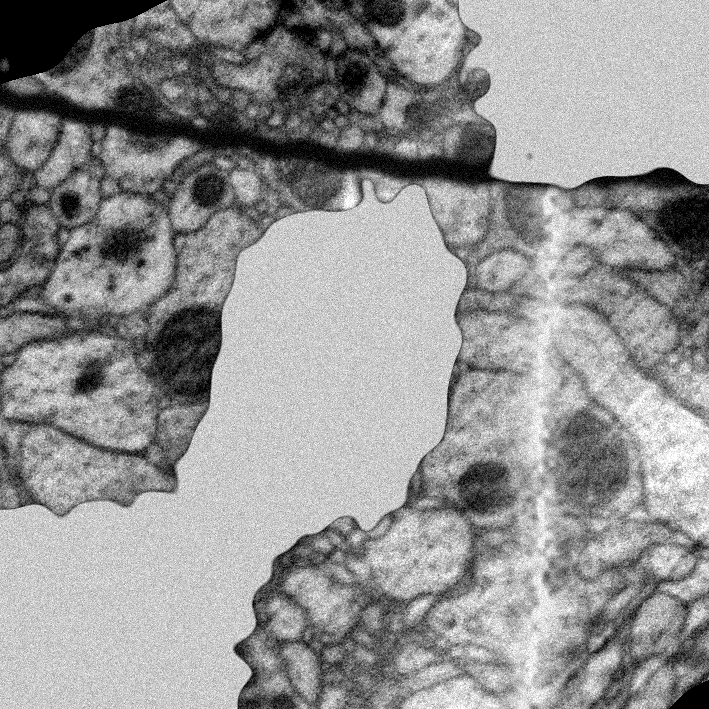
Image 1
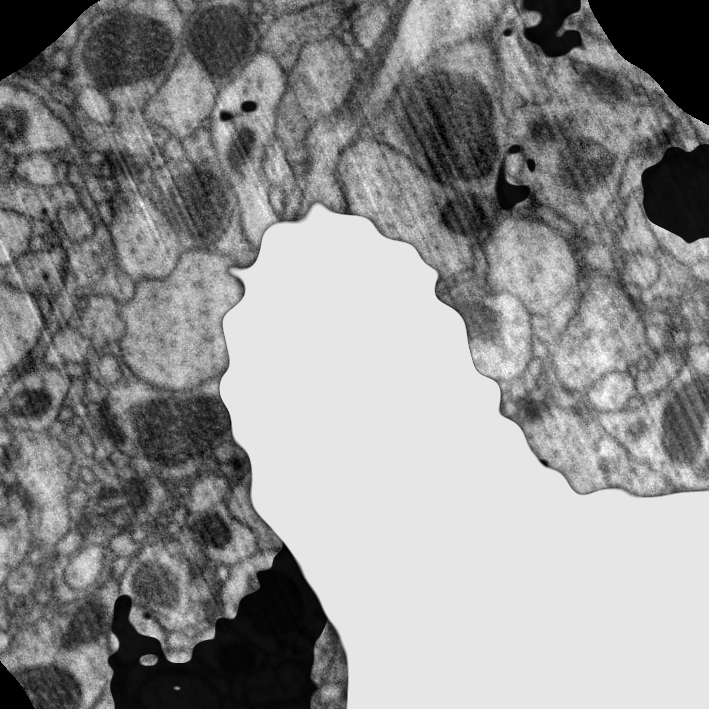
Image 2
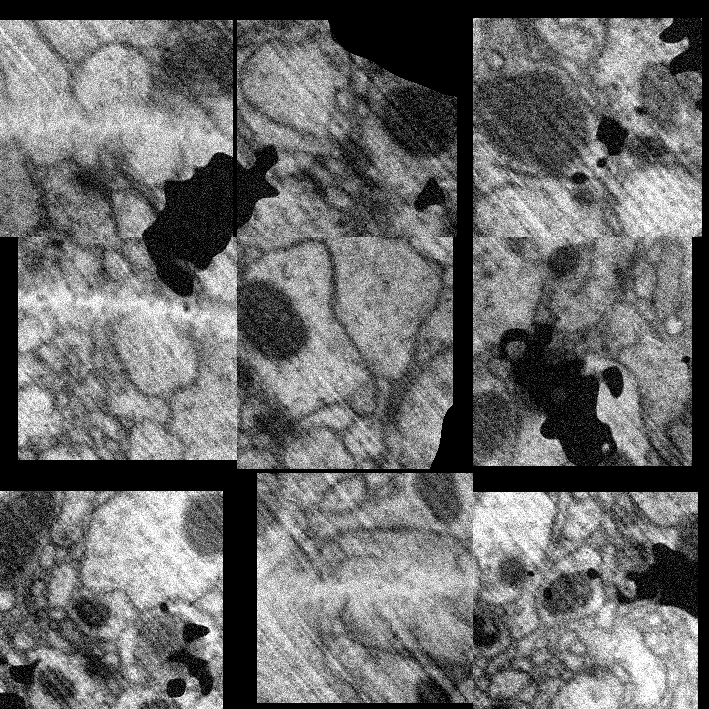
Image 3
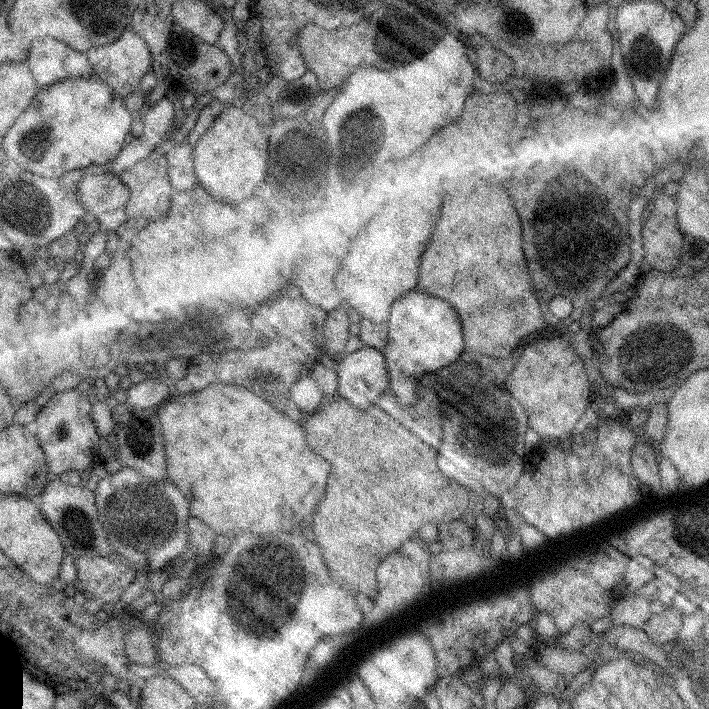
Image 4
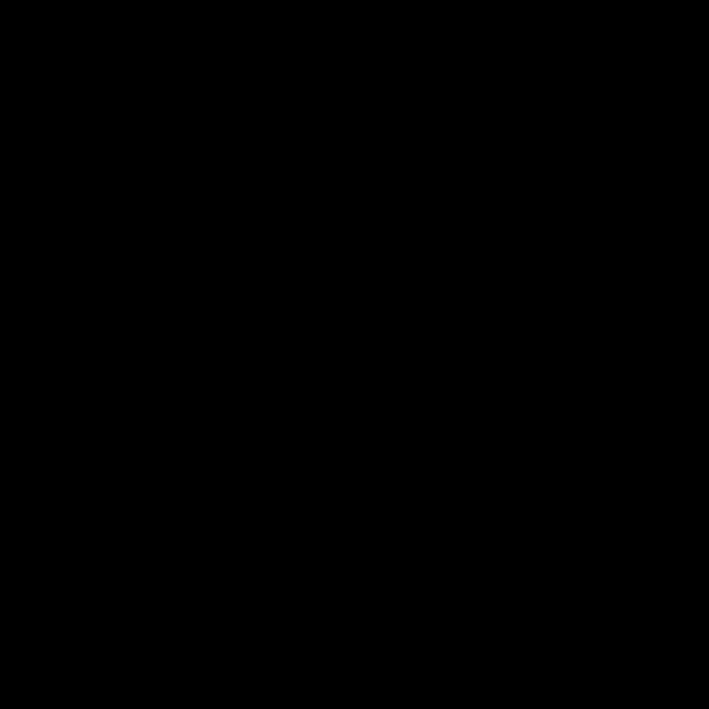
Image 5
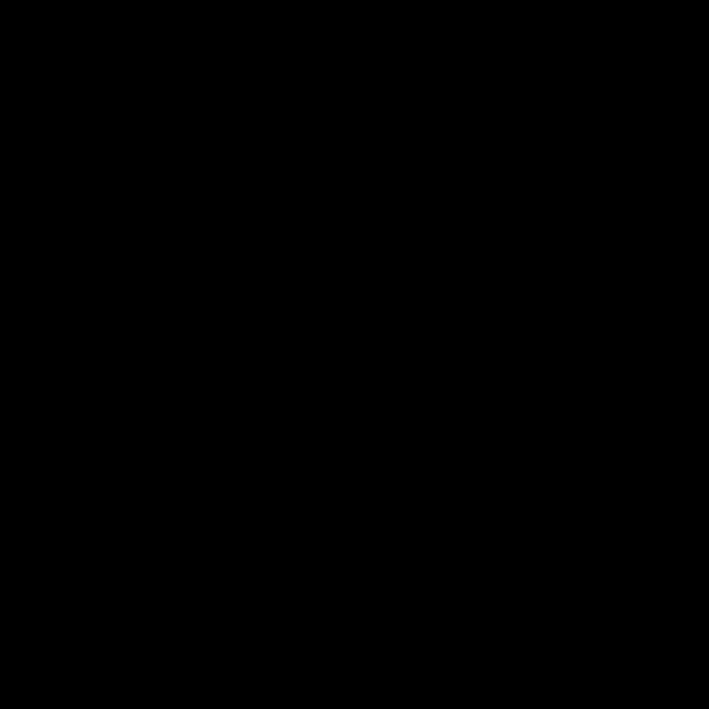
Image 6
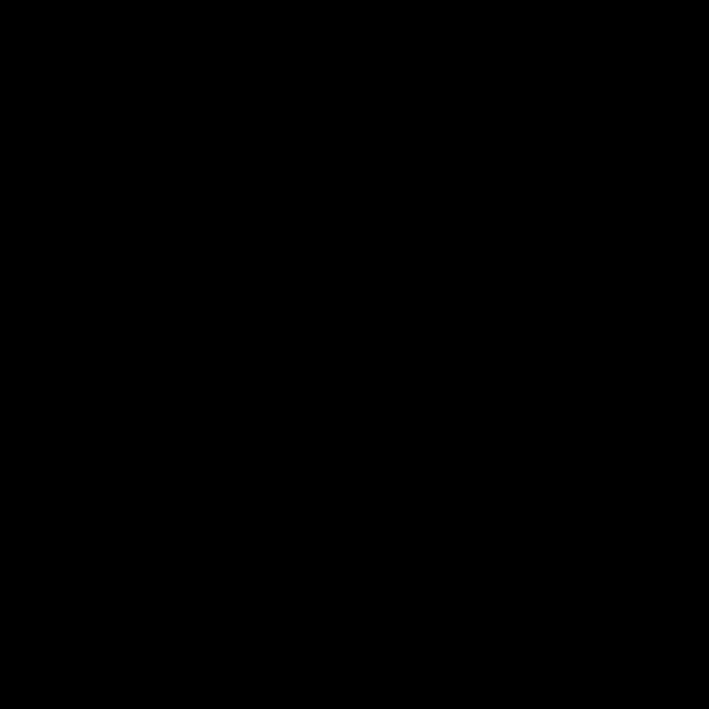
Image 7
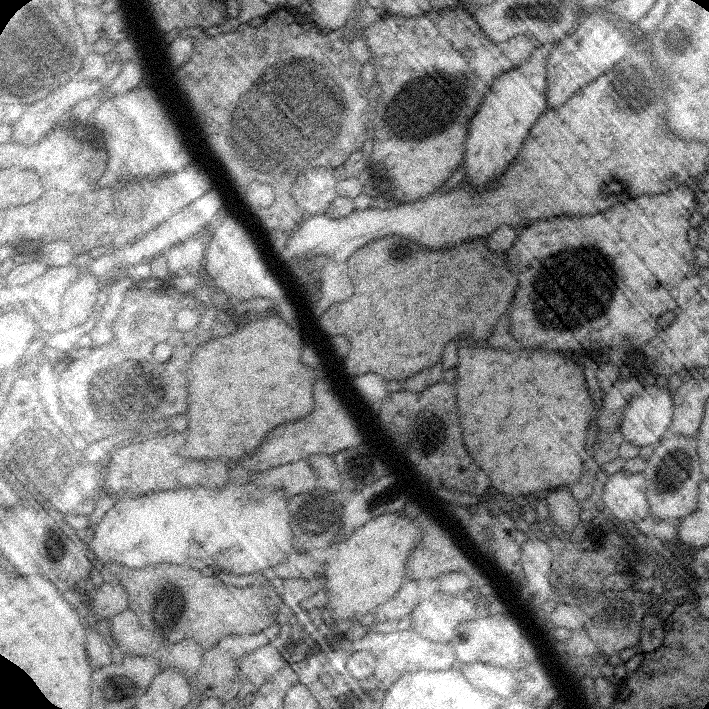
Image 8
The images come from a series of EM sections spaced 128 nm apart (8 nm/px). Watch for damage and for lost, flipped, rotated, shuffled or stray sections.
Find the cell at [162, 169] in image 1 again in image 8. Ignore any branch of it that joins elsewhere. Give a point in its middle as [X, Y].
[624, 492]

